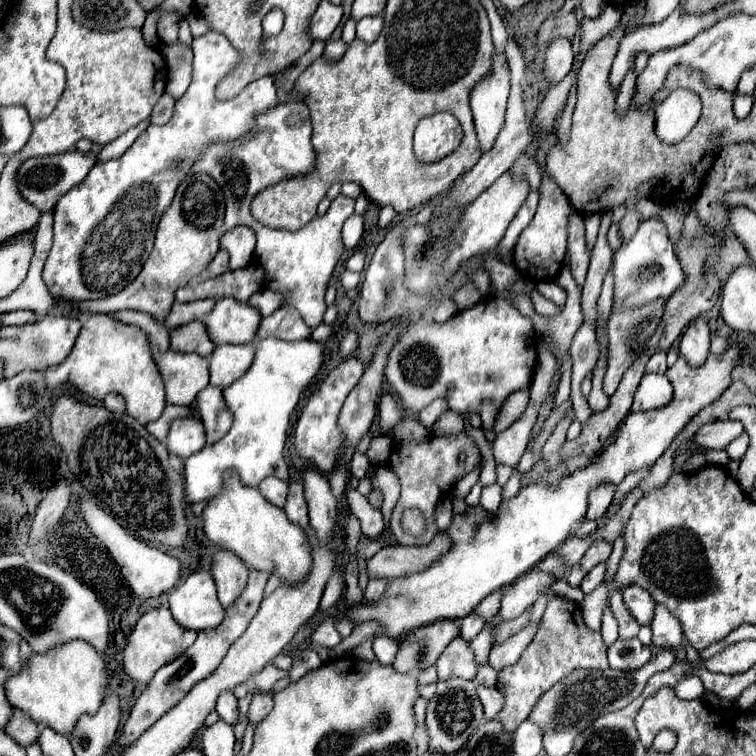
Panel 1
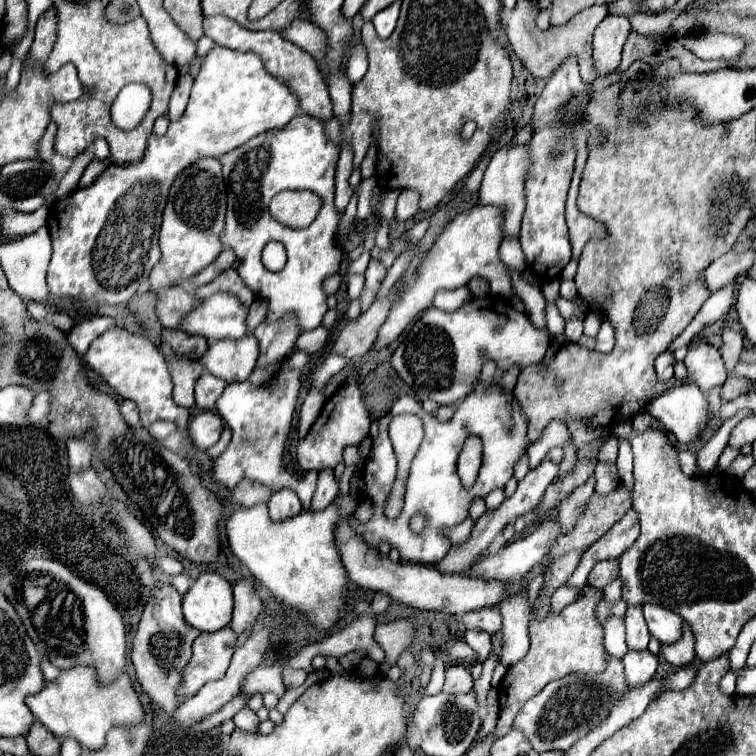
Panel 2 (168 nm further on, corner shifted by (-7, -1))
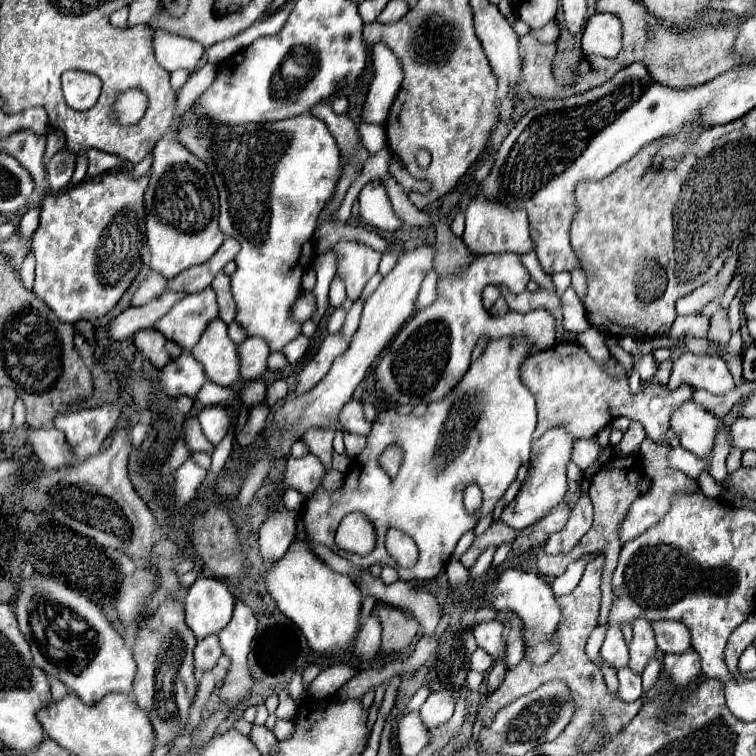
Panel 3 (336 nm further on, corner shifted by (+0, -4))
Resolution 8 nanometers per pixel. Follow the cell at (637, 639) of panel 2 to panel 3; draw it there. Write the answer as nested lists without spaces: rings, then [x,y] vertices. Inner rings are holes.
[[[635,620],[633,622],[633,640],[629,644],[629,654],[631,662],[629,668],[637,674],[641,674],[651,658],[657,654],[657,644],[655,644],[655,634],[651,628],[651,622],[647,620]]]

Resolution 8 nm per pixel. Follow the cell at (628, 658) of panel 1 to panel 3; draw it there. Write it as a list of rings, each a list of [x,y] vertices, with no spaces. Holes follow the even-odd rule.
[[[621,668],[617,672],[619,678],[619,698],[623,702],[635,702],[643,696],[641,692],[641,676],[631,672],[631,668]]]

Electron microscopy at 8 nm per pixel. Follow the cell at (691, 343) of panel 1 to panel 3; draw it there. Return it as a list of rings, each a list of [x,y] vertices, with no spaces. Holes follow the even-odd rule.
[[[685,354],[673,362],[673,372],[669,380],[669,388],[677,388],[683,382],[689,382],[691,388],[703,388],[711,394],[725,394],[735,388],[733,374],[723,358],[717,356],[695,356]]]

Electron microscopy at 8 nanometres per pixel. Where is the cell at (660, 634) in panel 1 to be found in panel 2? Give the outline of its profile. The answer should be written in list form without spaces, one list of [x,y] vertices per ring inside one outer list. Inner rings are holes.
[[[684,623],[680,639],[670,645],[662,645],[660,653],[666,657],[670,665],[676,665],[676,667],[686,667],[688,663],[692,663],[696,655],[694,655],[694,635],[690,627]]]

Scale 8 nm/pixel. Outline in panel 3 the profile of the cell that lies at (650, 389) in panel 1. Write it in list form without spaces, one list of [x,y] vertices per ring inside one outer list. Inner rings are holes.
[[[693,400],[677,408],[671,418],[671,428],[679,434],[681,446],[707,462],[711,462],[715,436],[721,426],[723,422],[717,416],[701,410]]]

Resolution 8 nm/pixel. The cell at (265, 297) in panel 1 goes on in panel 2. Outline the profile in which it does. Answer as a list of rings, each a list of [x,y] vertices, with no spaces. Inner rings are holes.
[[[256,299],[250,305],[250,313],[248,313],[248,333],[252,333],[252,329],[266,319],[266,309],[268,309],[268,305],[262,303],[262,299]]]

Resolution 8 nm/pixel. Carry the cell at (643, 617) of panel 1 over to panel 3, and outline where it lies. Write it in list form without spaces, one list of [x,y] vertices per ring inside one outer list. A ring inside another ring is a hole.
[[[661,620],[653,624],[657,646],[663,654],[683,654],[691,648],[691,632],[685,624],[675,620]]]

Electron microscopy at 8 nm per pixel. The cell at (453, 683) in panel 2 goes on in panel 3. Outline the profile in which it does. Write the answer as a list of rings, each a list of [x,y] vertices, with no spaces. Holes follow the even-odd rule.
[[[433,692],[421,706],[419,714],[427,730],[435,730],[453,716],[453,692]]]

